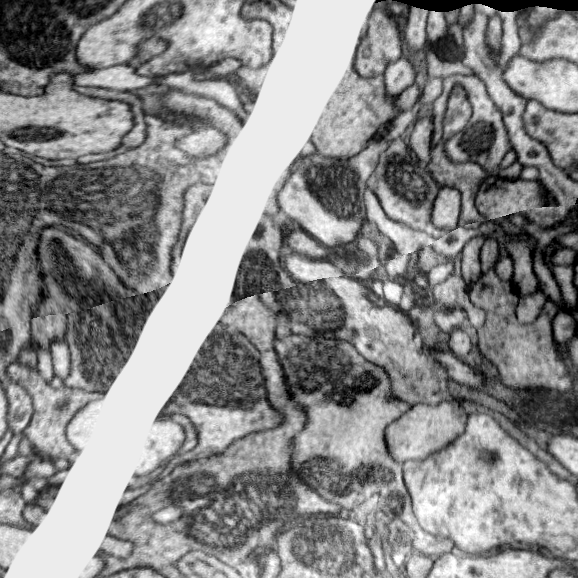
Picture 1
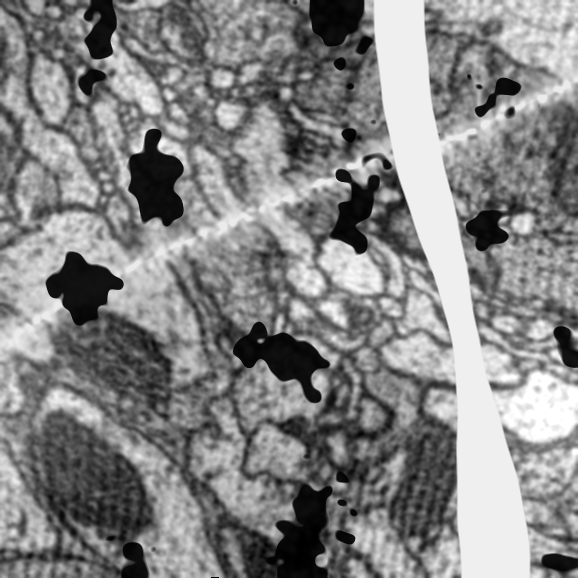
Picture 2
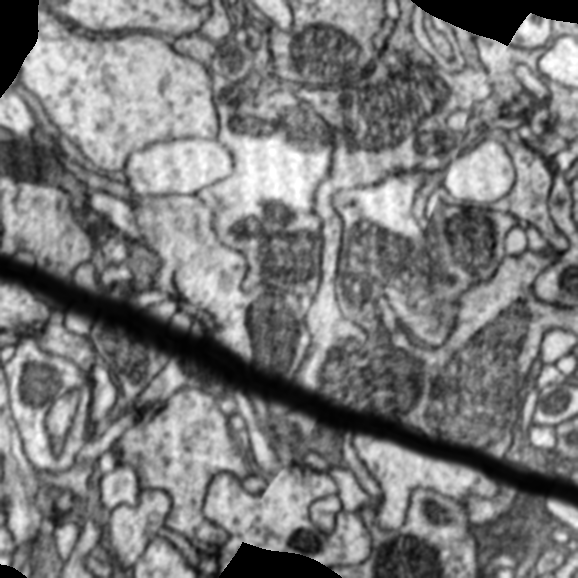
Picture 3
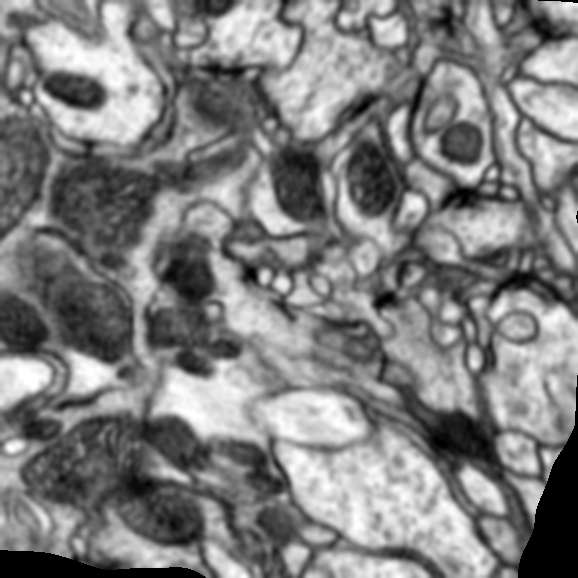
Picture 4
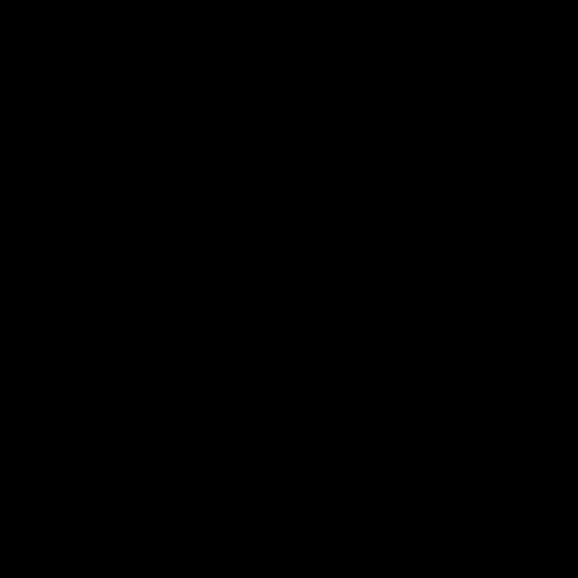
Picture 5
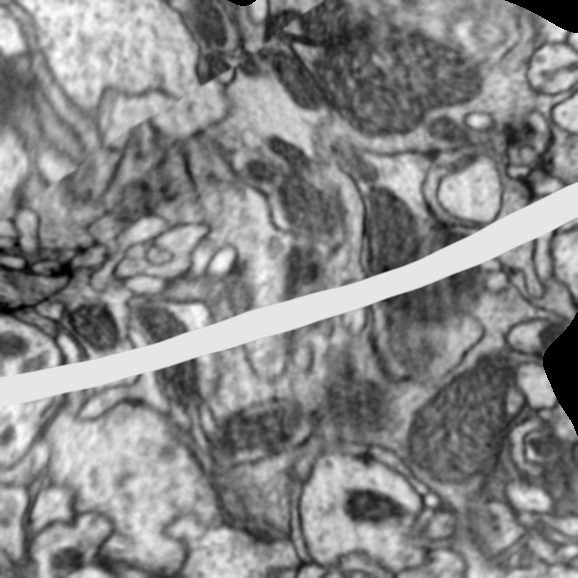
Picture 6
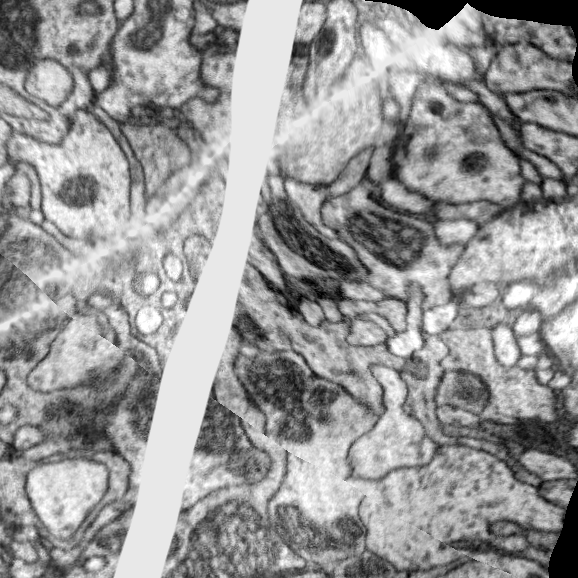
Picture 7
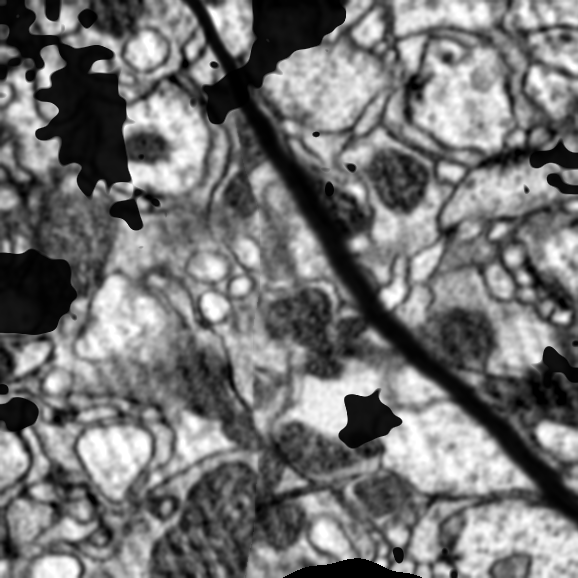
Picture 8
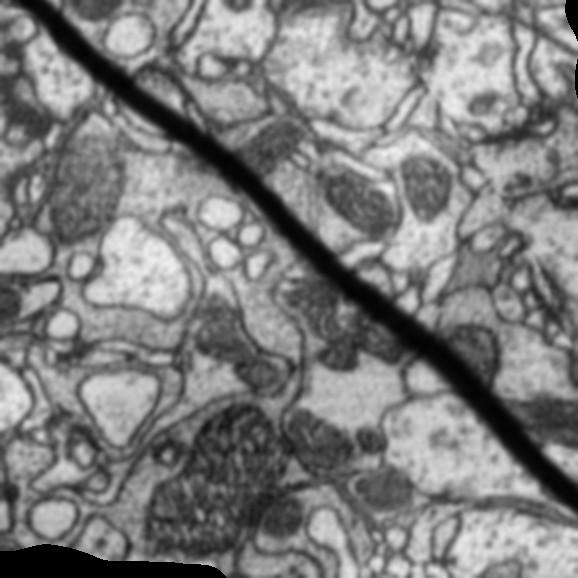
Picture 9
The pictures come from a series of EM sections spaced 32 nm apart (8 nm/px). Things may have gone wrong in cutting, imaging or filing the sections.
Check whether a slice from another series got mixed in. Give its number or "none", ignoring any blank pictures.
2

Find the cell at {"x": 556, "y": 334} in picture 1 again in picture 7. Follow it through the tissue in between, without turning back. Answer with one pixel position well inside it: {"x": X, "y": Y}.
{"x": 546, "y": 375}

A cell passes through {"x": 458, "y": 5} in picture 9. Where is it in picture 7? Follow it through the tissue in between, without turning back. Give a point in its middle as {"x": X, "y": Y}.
{"x": 460, "y": 94}

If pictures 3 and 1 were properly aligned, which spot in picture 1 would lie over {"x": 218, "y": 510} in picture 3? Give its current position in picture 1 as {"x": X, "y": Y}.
{"x": 258, "y": 32}

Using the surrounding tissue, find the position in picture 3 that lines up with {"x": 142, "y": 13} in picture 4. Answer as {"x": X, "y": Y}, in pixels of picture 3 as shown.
{"x": 366, "y": 527}

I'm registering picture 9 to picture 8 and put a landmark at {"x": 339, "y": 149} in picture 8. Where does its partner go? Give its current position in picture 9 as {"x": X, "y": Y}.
{"x": 370, "y": 146}

